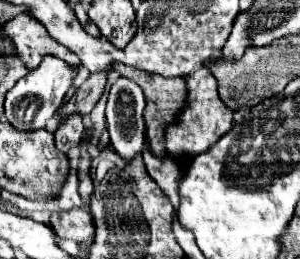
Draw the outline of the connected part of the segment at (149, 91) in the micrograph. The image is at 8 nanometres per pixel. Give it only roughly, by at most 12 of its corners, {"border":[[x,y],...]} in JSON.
{"border":[[115,62],[145,94],[149,148],[163,158],[163,122],[183,108],[185,80]]}

